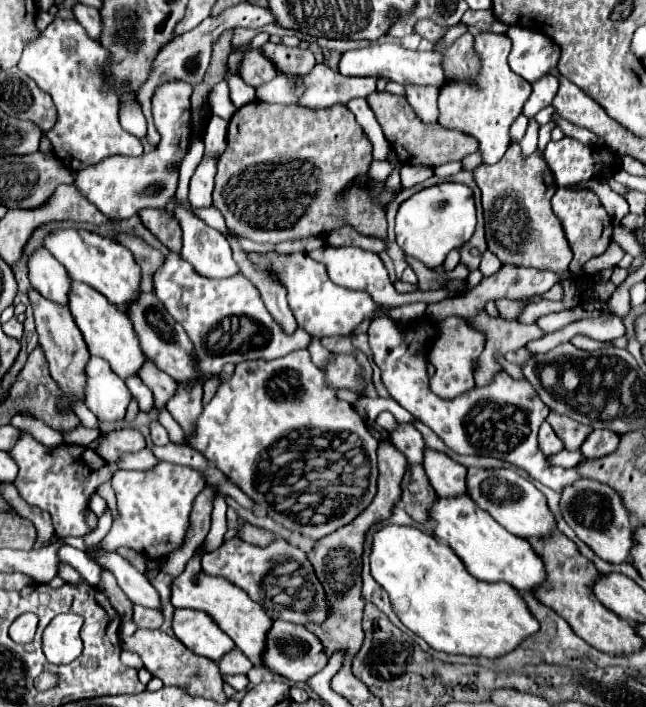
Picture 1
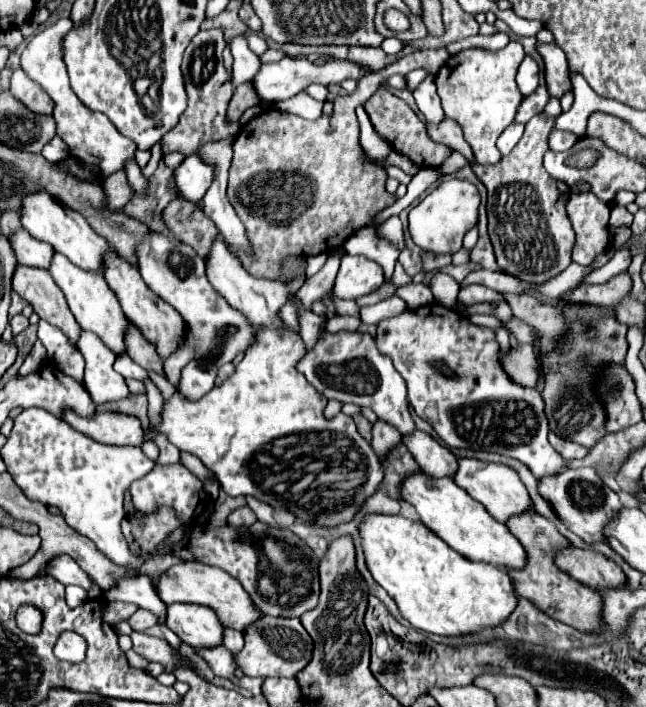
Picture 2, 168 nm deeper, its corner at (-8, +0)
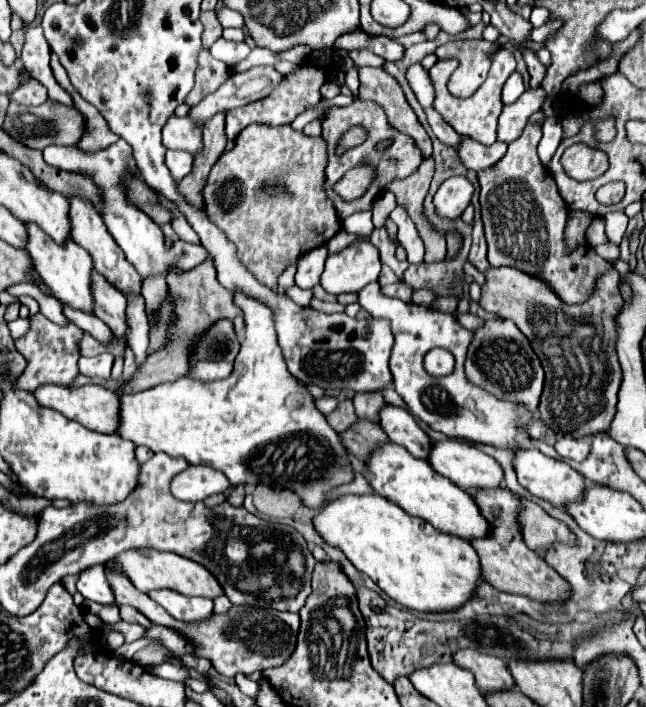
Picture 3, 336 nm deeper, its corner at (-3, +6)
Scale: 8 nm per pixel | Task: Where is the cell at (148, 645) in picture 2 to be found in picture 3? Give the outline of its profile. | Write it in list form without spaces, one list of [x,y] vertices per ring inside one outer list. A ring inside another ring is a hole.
[[[119,620],[117,624],[109,624],[107,630],[121,632],[121,634],[125,636],[125,642],[135,642],[135,640],[139,640],[139,638],[143,636],[143,632],[145,632],[143,626],[139,626],[139,624],[127,624],[127,622],[123,622],[123,620]]]

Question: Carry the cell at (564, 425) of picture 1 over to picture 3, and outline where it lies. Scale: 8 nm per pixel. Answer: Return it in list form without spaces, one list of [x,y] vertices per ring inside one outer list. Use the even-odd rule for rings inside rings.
[[[517,268],[485,270],[479,306],[509,318],[529,338],[545,370],[545,388],[539,404],[541,420],[557,434],[583,438],[607,432],[617,406],[621,368],[615,356],[615,312],[621,304],[619,272],[607,270],[583,304],[565,304],[547,282]]]

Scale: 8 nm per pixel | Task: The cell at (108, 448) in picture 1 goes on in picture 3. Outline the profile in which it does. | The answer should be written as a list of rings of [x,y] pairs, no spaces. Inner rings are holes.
[[[43,384],[33,392],[33,396],[43,408],[55,410],[55,412],[63,414],[65,418],[79,422],[87,430],[103,432],[103,434],[115,432],[115,424],[117,424],[117,418],[119,418],[119,396],[113,390],[107,390],[107,388],[95,386],[95,384],[85,384],[81,388]]]

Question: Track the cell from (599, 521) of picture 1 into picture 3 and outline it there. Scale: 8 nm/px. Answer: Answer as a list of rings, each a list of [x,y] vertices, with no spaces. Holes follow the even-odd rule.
[[[519,448],[515,452],[515,456],[513,456],[513,470],[517,474],[519,484],[525,490],[529,490],[533,496],[545,498],[555,508],[563,508],[563,504],[567,500],[575,500],[583,492],[583,488],[587,484],[587,480],[583,476],[579,476],[571,466],[567,466],[561,460],[553,460],[553,458],[545,456],[545,454],[541,454],[537,448]]]

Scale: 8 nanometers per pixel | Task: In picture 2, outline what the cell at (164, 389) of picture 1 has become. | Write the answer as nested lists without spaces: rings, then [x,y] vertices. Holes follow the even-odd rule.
[[[132,324],[128,326],[128,356],[148,372],[164,376],[164,360],[156,354],[156,350],[152,350],[152,346],[148,346],[148,342],[144,342],[144,336]]]

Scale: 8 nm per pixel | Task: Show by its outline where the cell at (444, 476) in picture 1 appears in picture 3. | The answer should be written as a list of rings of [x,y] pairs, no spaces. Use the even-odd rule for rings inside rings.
[[[385,404],[379,412],[379,426],[391,442],[407,448],[415,458],[427,458],[431,440],[417,426],[411,412],[407,412],[405,408],[397,408],[393,404]]]

